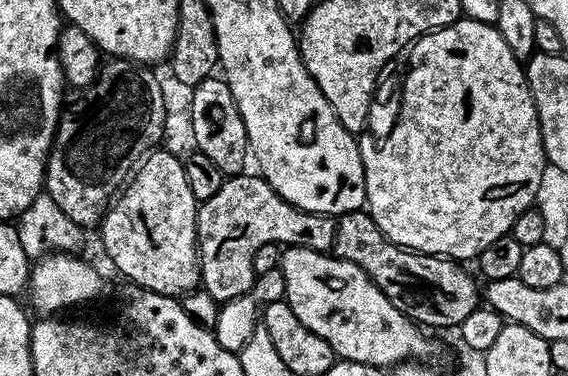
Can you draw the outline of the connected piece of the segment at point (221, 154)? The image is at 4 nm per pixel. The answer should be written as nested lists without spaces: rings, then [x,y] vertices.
[[[213,76],[194,86],[193,124],[196,149],[207,156],[216,167],[222,168],[225,176],[241,173],[250,162],[246,124],[234,104],[234,96],[223,77]]]

